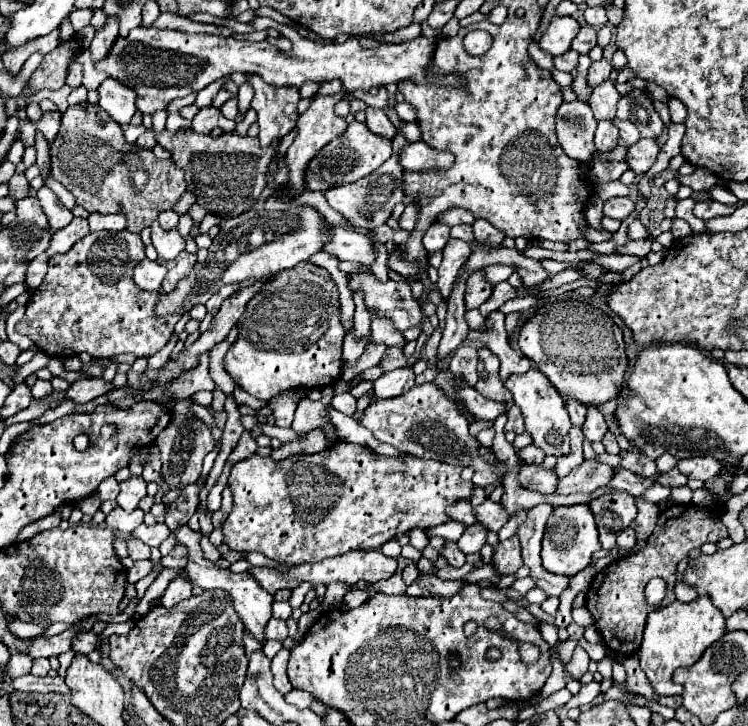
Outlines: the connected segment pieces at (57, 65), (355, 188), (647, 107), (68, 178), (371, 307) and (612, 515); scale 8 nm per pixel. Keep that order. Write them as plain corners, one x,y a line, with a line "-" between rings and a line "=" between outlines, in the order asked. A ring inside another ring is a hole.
71,38
43,58
43,62
37,66
37,70
29,78
29,88
23,90
23,94
19,94
19,100
17,100
19,122
27,120
25,108
27,108
27,98
31,94
35,94
43,88
49,88
49,90
63,88
65,78
67,78
67,68
71,64
71,60
75,58
75,54
79,52
79,48
81,46
77,44
77,38
=
393,154
385,164
379,166
379,170
375,170
369,176
357,180
355,184
341,184
337,188
327,190
325,198
327,198
327,204
333,210
337,210
343,218
349,220
351,226
367,232
367,230
373,230
373,228
385,224
385,220
389,218
395,204
405,200
401,184
403,184
403,168
399,166
399,162
=
633,90
629,96
623,96
619,100
617,118
633,122
637,126
641,138
655,138
657,140
665,128
659,114
655,112
651,100
641,90
=
81,104
69,106
61,116
59,134
51,144
51,174
75,196
77,204
87,212
125,214
131,232
141,232
143,228
151,226
159,212
169,210
187,188
185,178
181,178
183,172
175,166
173,160
157,160
153,150
139,148
137,144
127,144
121,126
113,122
99,104
91,104
87,108
83,108
=
363,266
359,272
349,274
351,292
363,290
363,300
369,312
375,312
381,318
389,318
395,330
405,332
407,328
417,326
423,320
419,302
411,296
411,286
407,282
379,282
369,266
=
617,490
613,494
607,494
603,498
597,498
589,504
593,510
599,540
605,550
617,548
617,536
631,524
631,520
637,516
635,500
631,494

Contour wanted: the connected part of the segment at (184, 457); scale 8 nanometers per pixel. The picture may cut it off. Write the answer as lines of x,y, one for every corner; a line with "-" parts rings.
187,420
183,426
179,424
169,424
159,436
155,446
161,452
161,478
169,484
169,488
179,490
185,488
187,484
193,484
199,480
201,476
201,466
203,466
203,458
215,448
211,430
201,422
201,420

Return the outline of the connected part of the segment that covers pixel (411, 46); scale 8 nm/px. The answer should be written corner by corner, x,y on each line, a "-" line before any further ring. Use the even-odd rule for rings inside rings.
256,17
251,24
255,30
266,29
269,27
278,30
281,35
291,40
291,50
289,52
281,52
277,46
269,44
267,40
263,42
249,42
249,40
235,40
235,38
225,38
225,36
213,36
213,34
187,34
187,32
179,32
179,30
157,30
157,28
145,28
139,26
135,30
129,32
127,38
117,38
117,42
113,44
111,52
97,62
97,70
99,72
107,72
111,78
131,86
137,92
137,110
141,110
143,114
155,114
157,110
167,110
169,102
175,98
183,98
191,92
199,92
205,86
209,86
211,82
225,78
227,74
233,72
241,72
241,74
259,74
267,84
273,86
295,86
299,88
303,82
311,80
311,82
331,82
331,80
341,80
343,88
351,90
369,90
373,86
379,84
391,84
391,82
399,82
405,78
413,78
415,82
427,82
427,80
435,80
441,84
453,84
459,82
457,76
429,76
427,74
427,66
431,64
431,54
433,54
433,44
431,40
427,40
425,36
417,36
415,40
403,42
403,44
379,44
373,48
361,48
361,44
357,42
357,38
349,38
343,44
319,44
313,40
303,38
295,28
287,25
279,24
268,17

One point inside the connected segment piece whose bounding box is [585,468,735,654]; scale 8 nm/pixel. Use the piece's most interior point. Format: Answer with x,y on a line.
615,598

